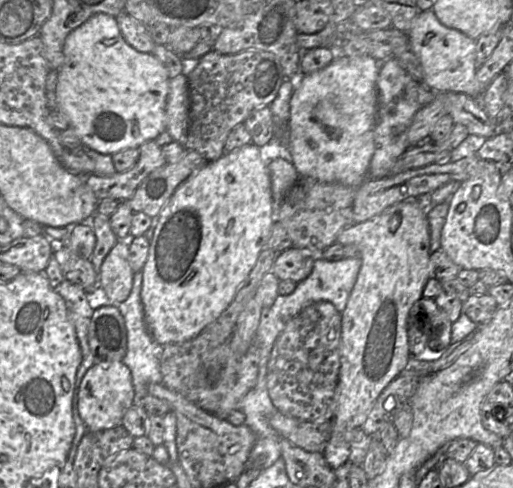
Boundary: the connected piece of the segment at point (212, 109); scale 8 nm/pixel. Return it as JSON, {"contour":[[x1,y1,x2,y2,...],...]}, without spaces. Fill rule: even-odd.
{"contour":[[247,49,236,54,211,50,186,76,189,85,189,128,185,148,193,149,206,160,220,158,230,131,246,120,256,108,270,106,285,81,278,57,268,51]]}

